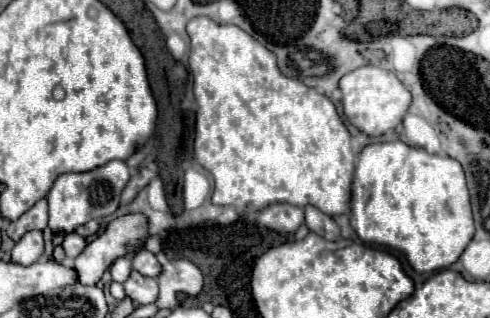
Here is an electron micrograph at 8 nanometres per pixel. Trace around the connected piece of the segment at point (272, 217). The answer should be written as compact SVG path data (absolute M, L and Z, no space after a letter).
M272 203L266 209L258 211L258 225L278 233L294 233L304 223L302 211L304 211L302 207Z

